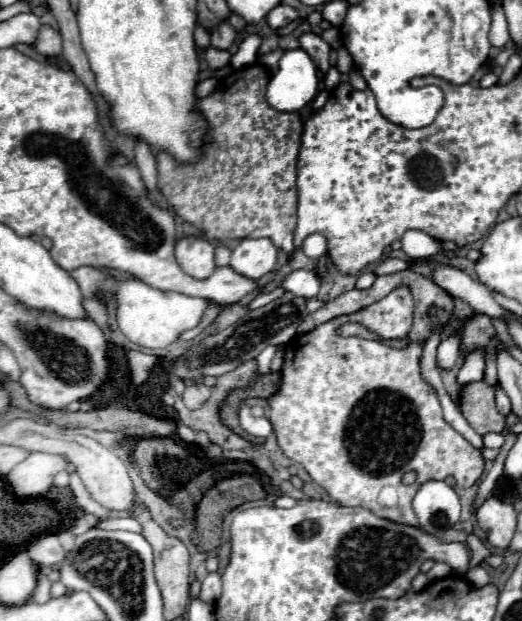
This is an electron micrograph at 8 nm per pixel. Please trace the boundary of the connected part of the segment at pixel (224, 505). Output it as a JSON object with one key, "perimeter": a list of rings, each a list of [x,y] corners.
{"perimeter":[[[238,475],[216,483],[202,503],[196,507],[196,531],[200,537],[198,549],[212,551],[220,545],[222,519],[242,503],[264,499],[266,491],[252,475]]]}

